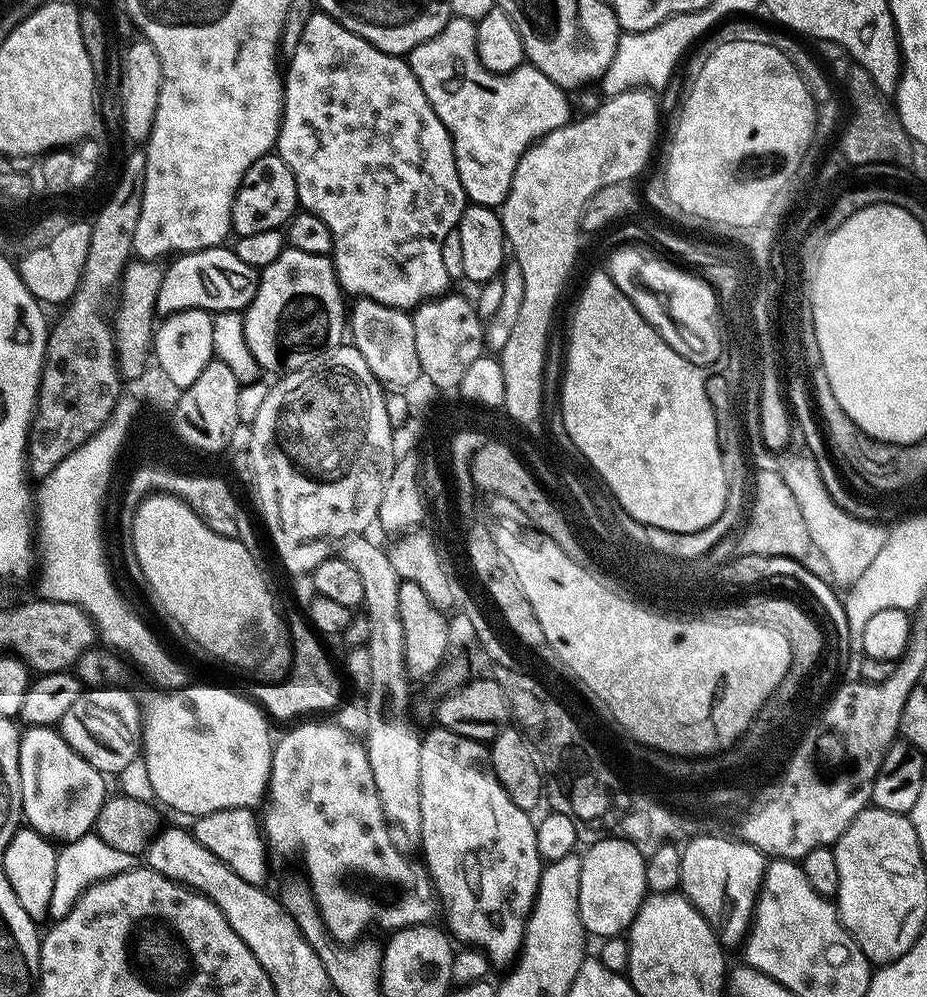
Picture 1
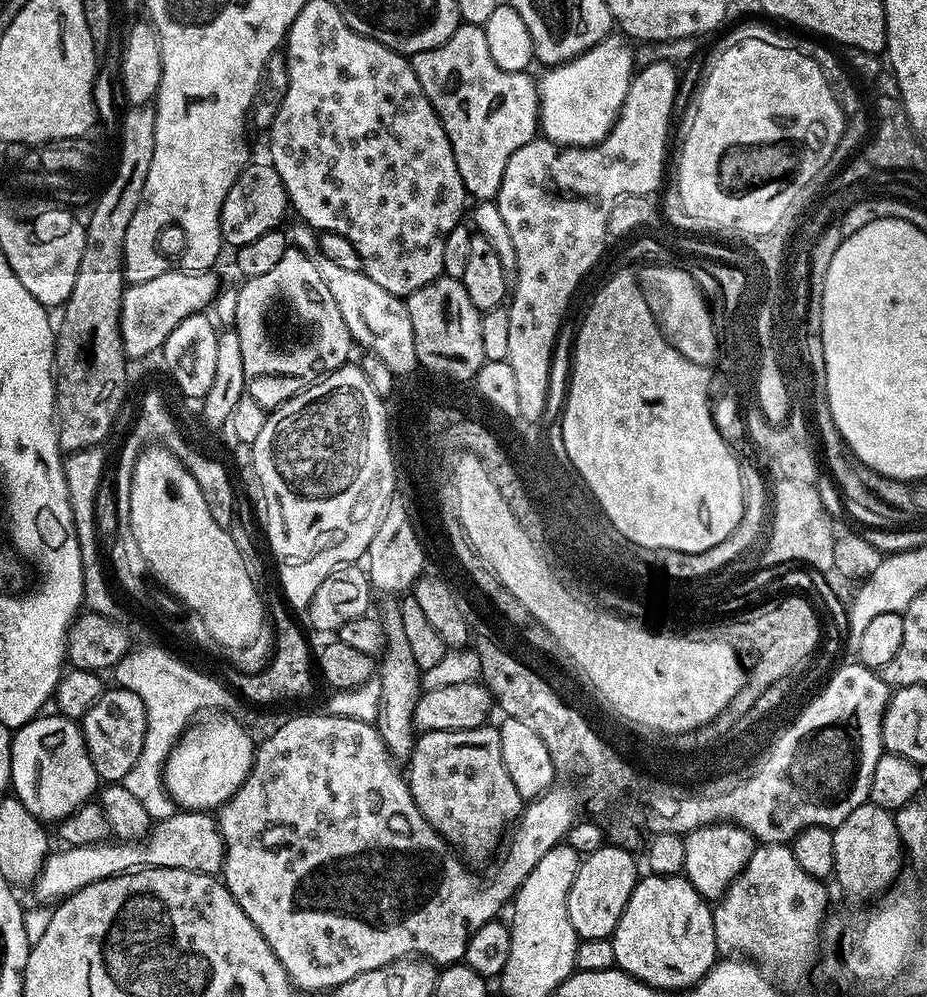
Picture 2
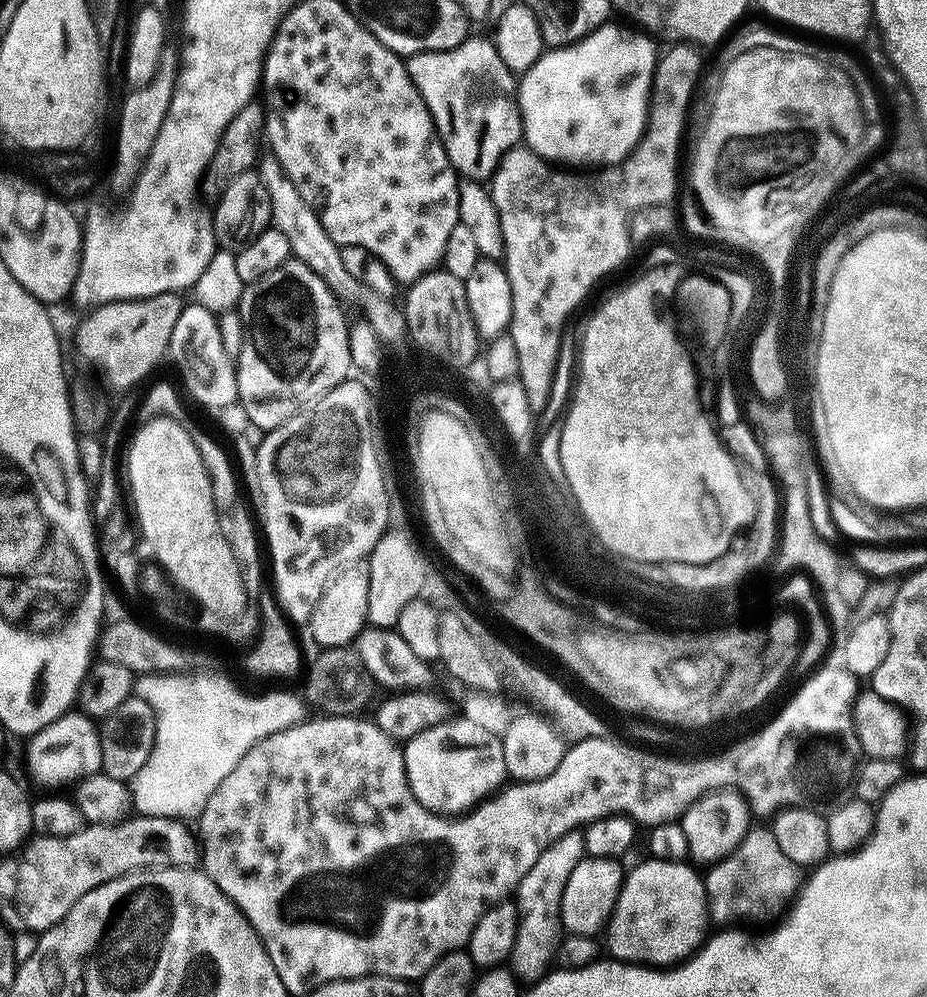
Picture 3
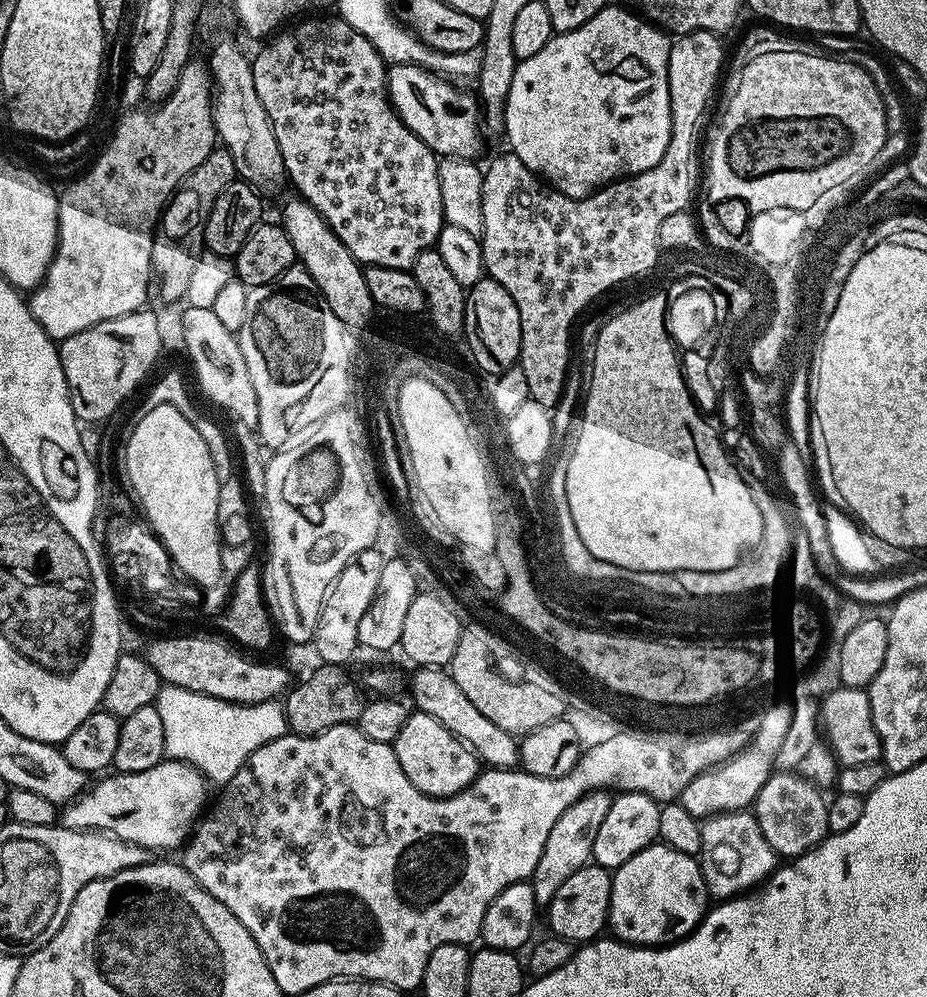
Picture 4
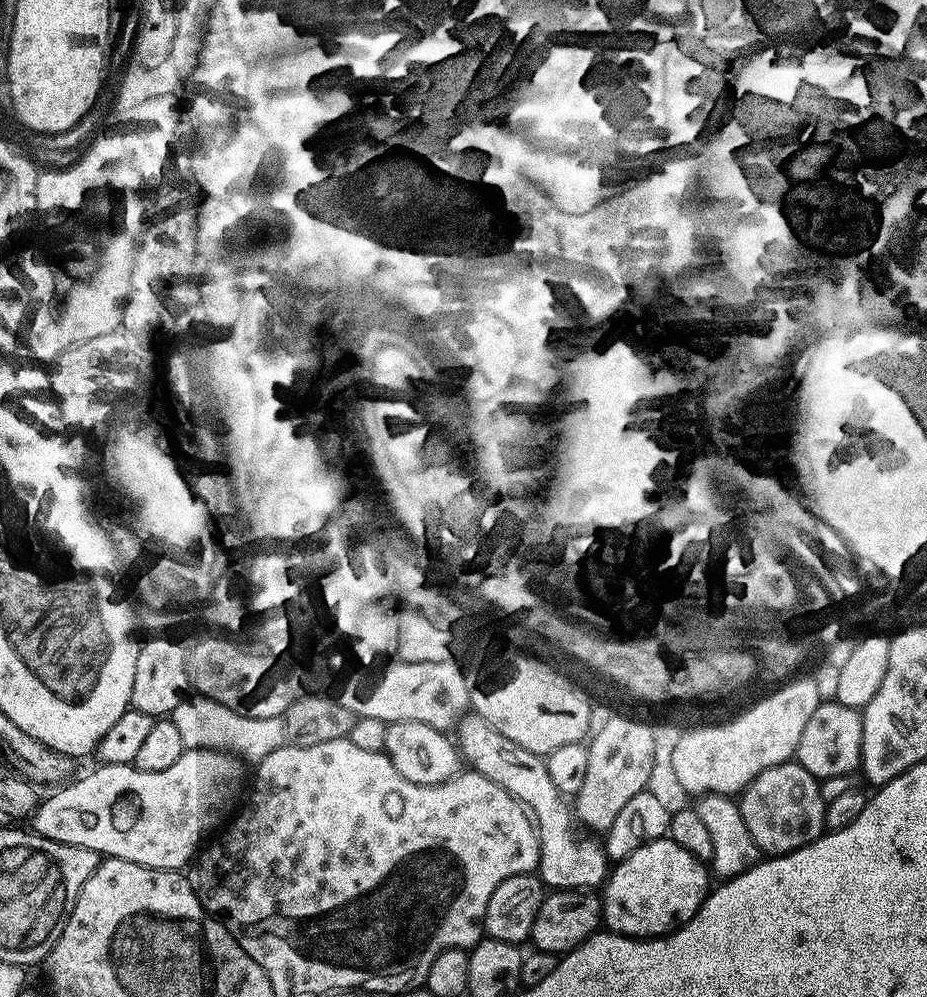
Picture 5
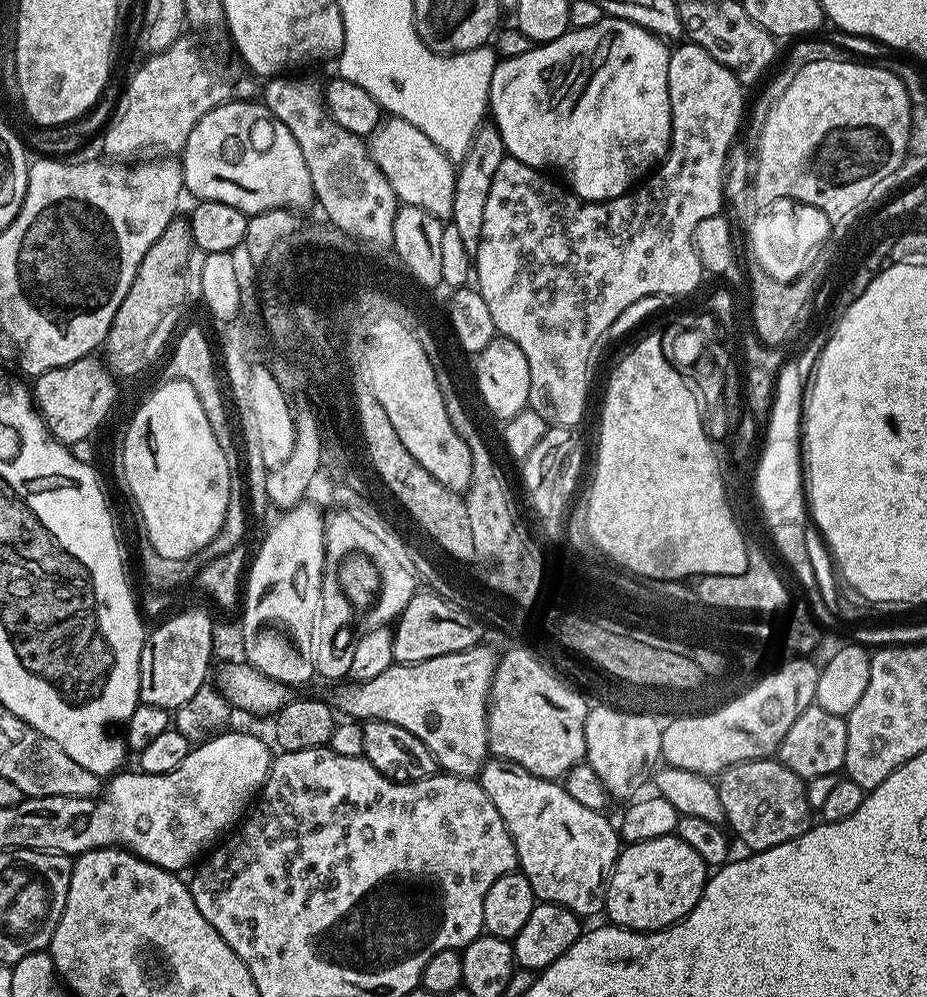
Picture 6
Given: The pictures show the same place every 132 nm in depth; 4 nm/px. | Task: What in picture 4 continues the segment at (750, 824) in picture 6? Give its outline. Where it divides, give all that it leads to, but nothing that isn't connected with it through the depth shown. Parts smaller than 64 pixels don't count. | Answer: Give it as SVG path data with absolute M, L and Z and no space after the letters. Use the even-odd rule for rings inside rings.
M772 772L754 801L754 815L762 834L766 834L766 842L780 858L803 856L829 835L825 793L795 772Z

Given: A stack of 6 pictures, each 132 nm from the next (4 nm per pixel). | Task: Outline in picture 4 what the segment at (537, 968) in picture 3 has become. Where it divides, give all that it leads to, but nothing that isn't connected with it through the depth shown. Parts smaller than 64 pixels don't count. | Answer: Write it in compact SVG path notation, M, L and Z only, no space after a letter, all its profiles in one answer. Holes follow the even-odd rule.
M607 791L588 792L578 798L578 802L571 804L566 814L558 818L558 822L554 822L546 838L546 846L542 846L542 858L538 858L530 877L537 905L547 906L554 894L558 894L558 889L569 880L570 874L578 874L578 870L582 870L592 860L594 838L606 819L612 801L613 797Z

